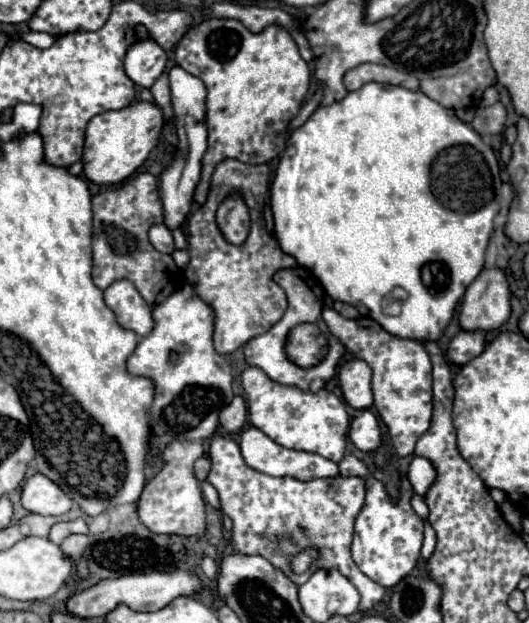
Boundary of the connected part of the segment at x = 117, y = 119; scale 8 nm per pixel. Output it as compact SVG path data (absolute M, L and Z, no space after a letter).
M131 103L119 111L105 111L95 115L85 129L83 173L91 183L115 185L133 175L157 145L163 127L163 113L153 103Z

